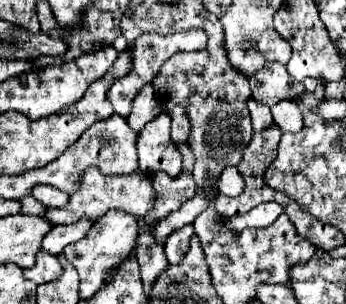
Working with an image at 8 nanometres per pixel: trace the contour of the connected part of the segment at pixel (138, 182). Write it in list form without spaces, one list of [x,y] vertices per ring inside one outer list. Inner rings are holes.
[[[88,169],[88,173],[84,173],[84,185],[80,185],[80,193],[74,193],[64,209],[48,209],[48,219],[54,225],[76,223],[78,219],[88,219],[94,223],[110,209],[122,209],[134,217],[144,217],[144,213],[150,211],[154,203],[156,193],[150,179],[144,177],[144,173],[136,173],[136,177],[104,177],[102,173],[96,173],[96,169]],[[138,205],[144,209],[138,211]]]

